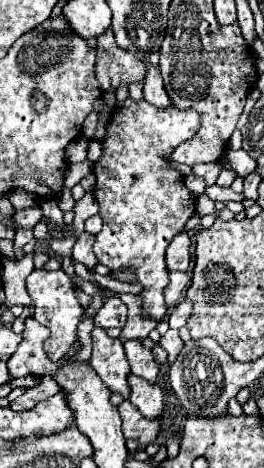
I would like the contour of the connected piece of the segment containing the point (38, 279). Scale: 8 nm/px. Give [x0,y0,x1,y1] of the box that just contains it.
[26,269,84,361]

